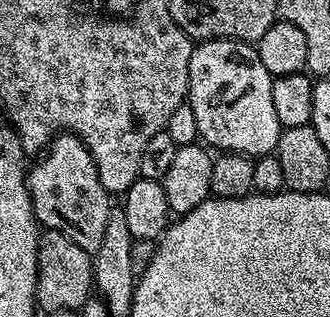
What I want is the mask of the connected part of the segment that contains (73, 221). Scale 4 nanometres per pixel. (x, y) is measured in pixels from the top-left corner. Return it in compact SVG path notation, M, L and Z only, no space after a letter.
M59 134L50 141L48 151L42 158L28 172L30 201L39 225L72 238L76 246L88 253L100 250L100 242L104 242L104 229L108 227L112 196L100 182L96 162L86 143L73 134Z

